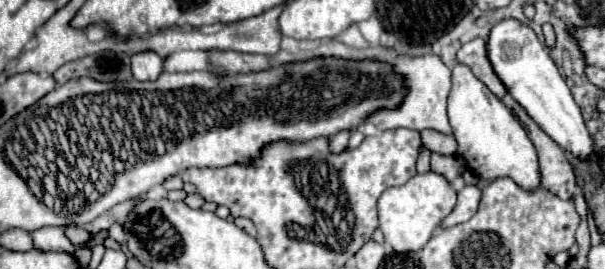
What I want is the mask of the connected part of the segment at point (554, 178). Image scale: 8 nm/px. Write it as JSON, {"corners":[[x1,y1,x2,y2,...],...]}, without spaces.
{"corners":[[505,95,501,101,525,125,527,135,529,135,531,143,537,149,541,177,543,177,541,179,543,189,555,193,561,199,571,199,577,183,575,183,575,175,573,175,573,169,571,169,571,165,567,161,565,151,527,115,527,111,511,95]]}

